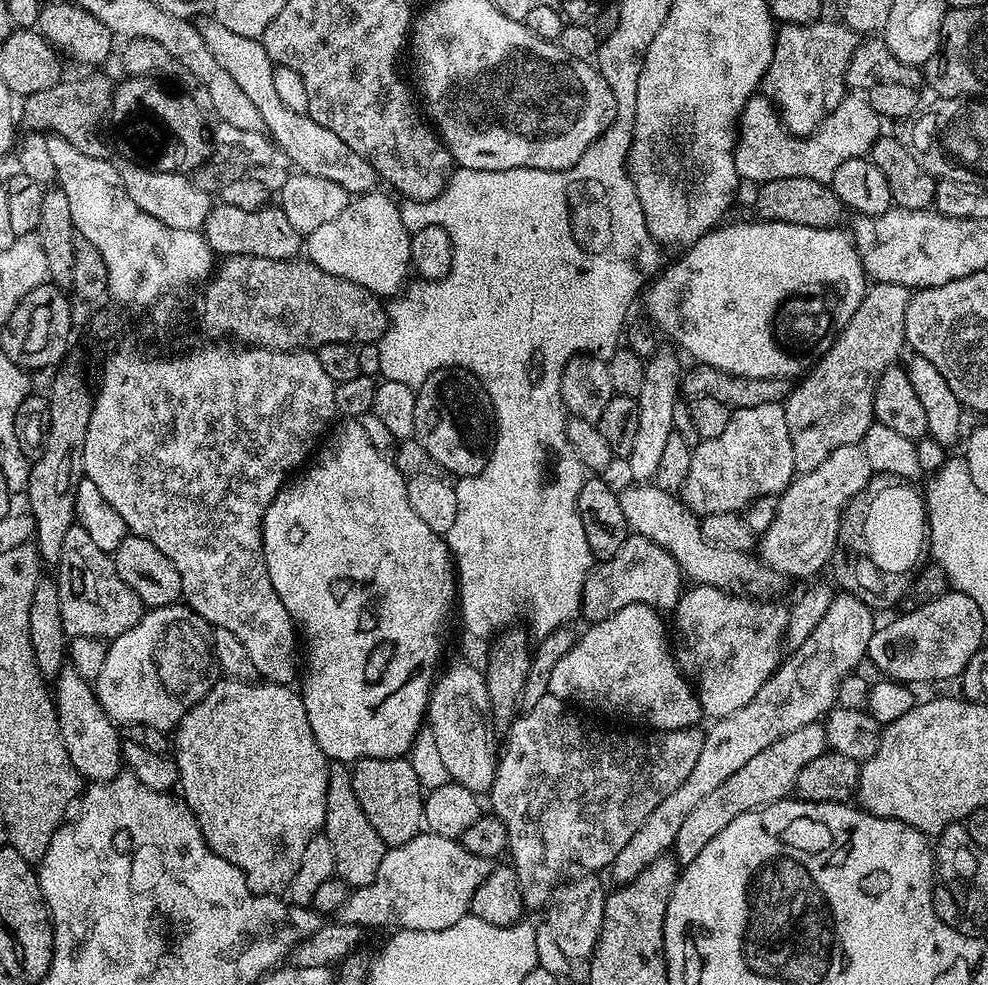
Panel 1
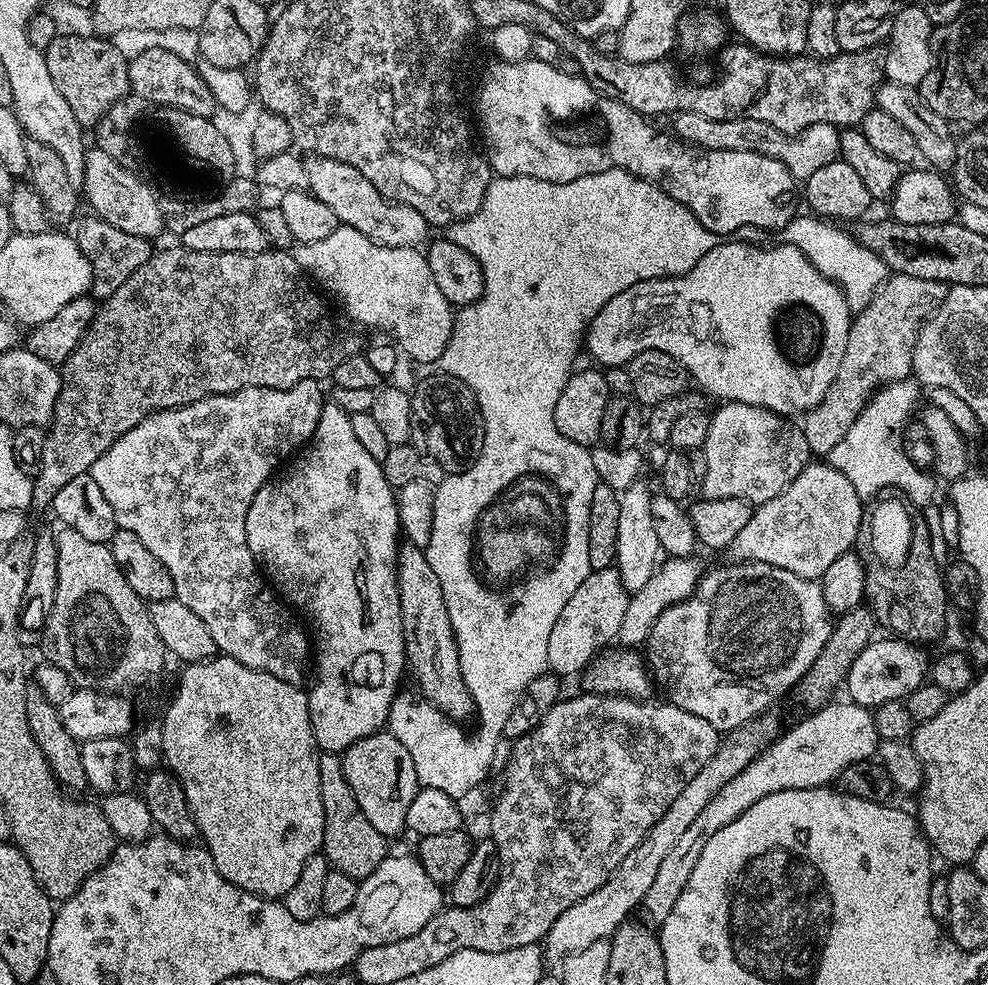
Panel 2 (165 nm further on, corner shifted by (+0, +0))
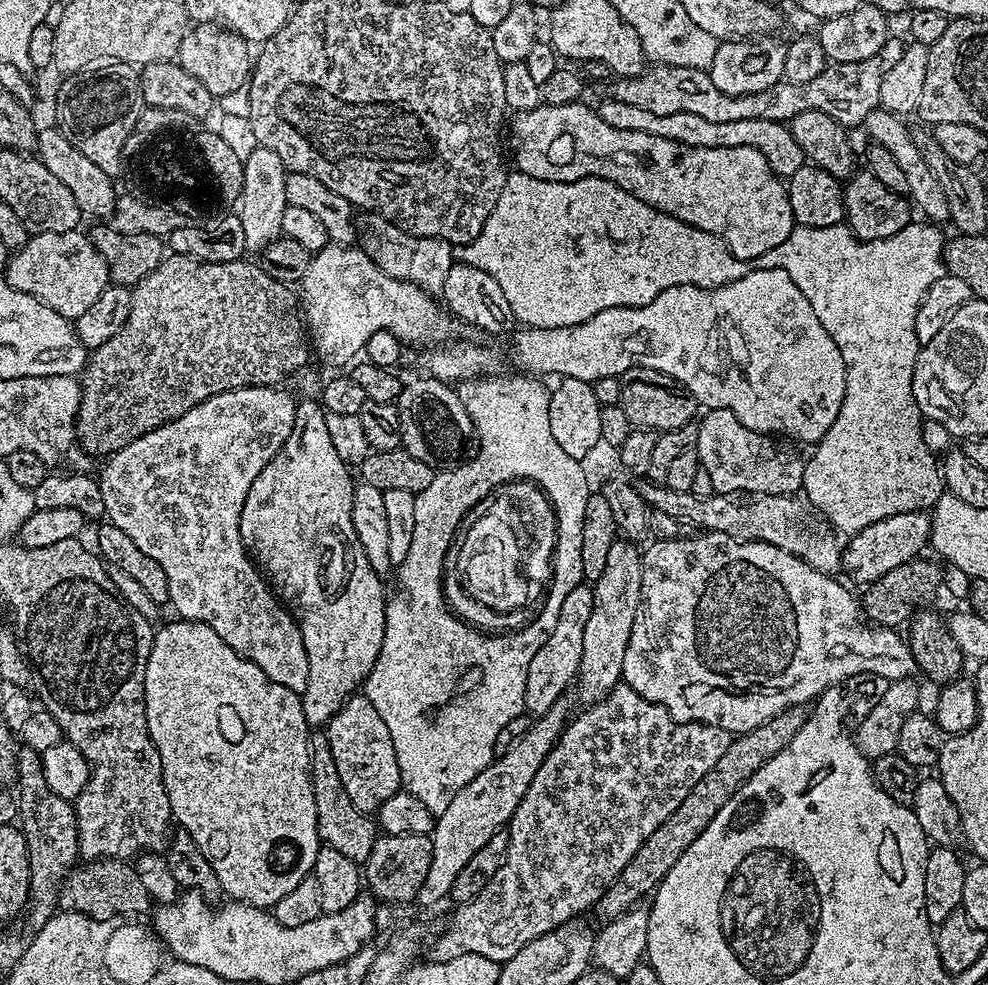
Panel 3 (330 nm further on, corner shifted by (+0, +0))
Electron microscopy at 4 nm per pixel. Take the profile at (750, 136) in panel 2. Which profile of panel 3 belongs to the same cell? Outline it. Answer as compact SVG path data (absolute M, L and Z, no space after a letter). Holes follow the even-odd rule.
M605 99L604 105L599 105L598 111L607 124L618 130L638 130L649 132L662 138L677 140L690 146L699 148L725 148L749 144L756 148L770 162L777 176L787 178L794 174L806 163L802 146L794 140L794 134L787 123L779 120L766 120L763 116L758 118L742 118L740 122L709 122L707 118L698 118L698 114L650 114L650 110L642 110L639 106L630 106L626 102Z

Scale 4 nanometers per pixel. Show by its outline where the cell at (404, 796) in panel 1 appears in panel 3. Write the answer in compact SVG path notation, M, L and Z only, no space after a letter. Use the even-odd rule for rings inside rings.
M363 694L351 696L347 704L340 709L340 713L326 725L330 754L334 754L334 766L338 766L338 774L342 777L342 786L346 786L346 794L350 794L350 802L358 806L358 810L365 814L379 813L386 798L394 798L394 794L401 791L398 758L394 754L394 742L390 742L390 730L386 730L386 722L382 722L378 710L374 710L374 702L370 702Z

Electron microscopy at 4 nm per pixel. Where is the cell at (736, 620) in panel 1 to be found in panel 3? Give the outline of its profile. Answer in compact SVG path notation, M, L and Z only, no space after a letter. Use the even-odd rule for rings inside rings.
M704 532L703 534L692 534L687 538L681 538L678 540L652 540L651 543L643 549L640 557L640 565L642 566L642 590L640 591L640 612L636 616L636 621L632 627L632 633L630 634L630 642L626 646L626 654L624 655L624 661L622 662L622 670L624 671L622 680L623 683L628 684L634 689L639 696L646 698L650 702L654 702L658 706L662 706L679 724L709 724L710 726L718 726L722 730L731 732L733 734L739 734L742 732L749 732L754 730L758 726L762 726L766 722L770 722L770 718L774 718L778 714L782 714L787 708L794 708L797 706L807 705L809 702L815 701L817 698L824 695L829 688L835 686L835 684L842 684L852 676L858 674L880 675L882 678L886 678L888 681L893 680L906 680L917 675L918 669L916 666L916 659L912 653L911 648L908 646L908 641L903 635L895 628L885 628L883 626L873 626L866 619L863 611L862 604L859 599L856 600L843 588L842 585L836 581L835 575L827 572L819 572L814 570L806 562L802 562L802 558L798 558L794 554L790 554L786 550L782 550L778 546L770 546L766 542L758 542L757 540L735 540L733 536L727 536L726 534L718 534L717 532Z

